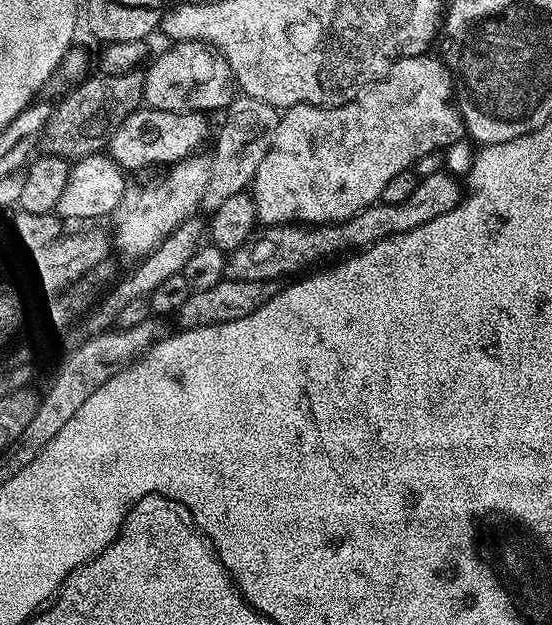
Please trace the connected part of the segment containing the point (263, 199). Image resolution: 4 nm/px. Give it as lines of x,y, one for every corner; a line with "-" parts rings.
431,55
401,58
387,76
347,104
336,108
298,104
286,109
280,115
271,148
257,167
253,181
259,220
267,226
338,224
380,203
385,185
397,174
414,169
418,160
433,155
438,148
464,139
463,115
459,113
451,70
440,57
438,60

